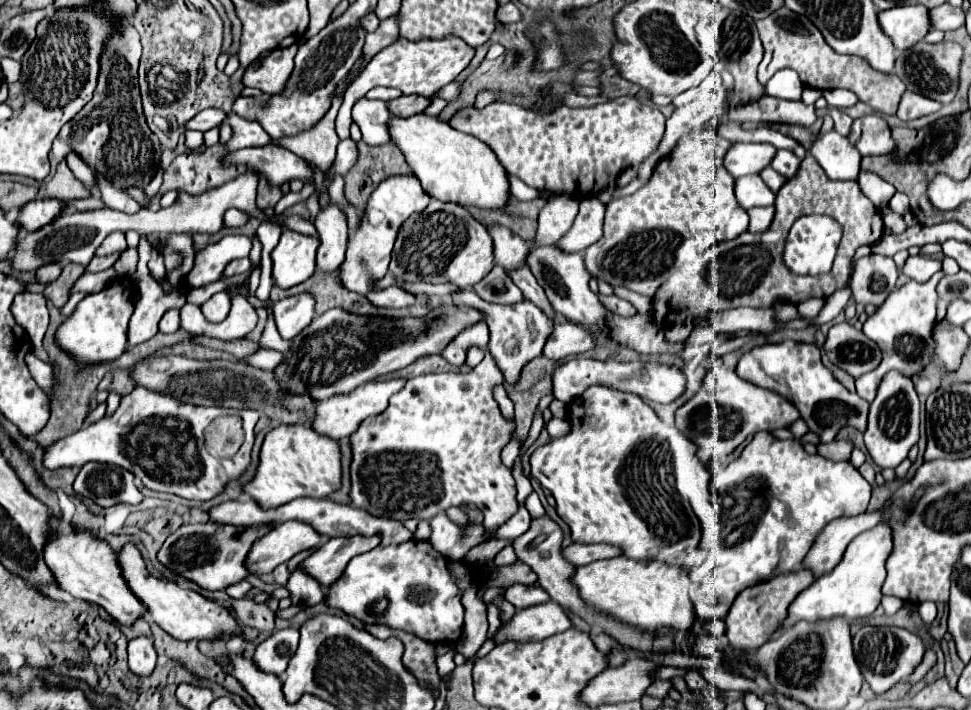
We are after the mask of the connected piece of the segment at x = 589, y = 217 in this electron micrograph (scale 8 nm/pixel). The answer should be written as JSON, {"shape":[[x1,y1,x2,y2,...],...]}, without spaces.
{"shape":[[597,198,581,200,581,208,573,222,573,228,557,242,557,246,563,248,565,252,583,252,589,244,601,238,603,218,605,218,603,202,599,202]]}

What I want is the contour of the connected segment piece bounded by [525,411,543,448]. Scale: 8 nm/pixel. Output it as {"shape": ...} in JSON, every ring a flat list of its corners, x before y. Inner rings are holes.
{"shape":[[537,411,535,413,535,418,533,418,533,426,531,426,531,432,529,432,529,438,527,438,527,442,525,442,525,448,529,446,529,442,535,442,535,440,537,440,537,436,539,436,541,428,543,428,543,416,542,412]]}

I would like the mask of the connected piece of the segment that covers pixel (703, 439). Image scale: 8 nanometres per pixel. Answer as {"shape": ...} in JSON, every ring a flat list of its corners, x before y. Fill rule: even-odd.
{"shape":[[715,364,705,376,703,388,693,396,687,404,683,404,675,414,677,428,699,446,699,458,707,464,711,458,729,456,745,438,757,434,759,430,777,430,789,428,801,414,789,400,779,396,773,390,757,388,757,384,749,384,741,380,735,370,727,370]]}

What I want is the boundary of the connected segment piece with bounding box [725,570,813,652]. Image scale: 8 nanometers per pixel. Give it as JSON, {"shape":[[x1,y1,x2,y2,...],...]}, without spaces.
{"shape":[[799,570,799,572,775,576,773,580,755,584,753,588,745,588,745,592,737,596,737,600,733,602,727,614,725,634,729,638,729,644,733,648,739,648,739,650,745,648,749,652,753,652,755,648,761,648,761,644,765,644,777,630,781,630,781,622,787,616,789,604,799,596,799,592,803,592,811,584,813,584,813,574,809,570]]}

